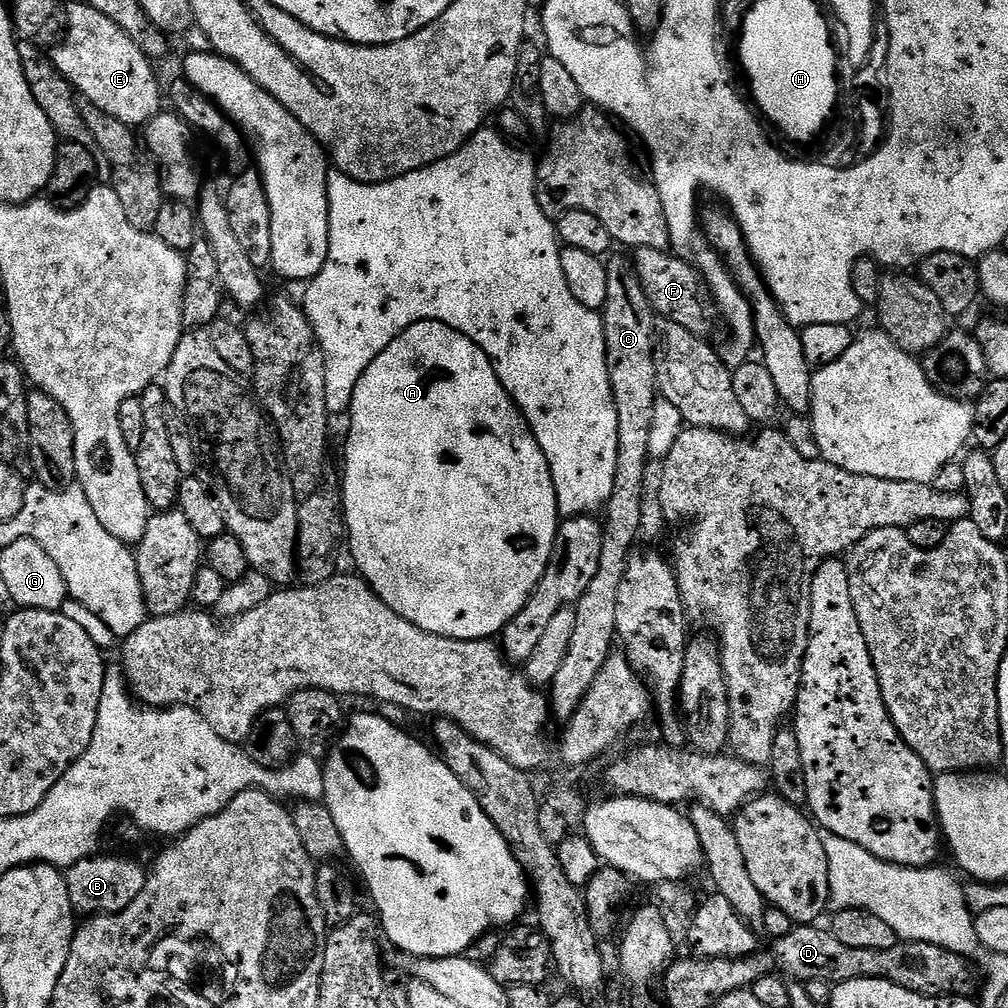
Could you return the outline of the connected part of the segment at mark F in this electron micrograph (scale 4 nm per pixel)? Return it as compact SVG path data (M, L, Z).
M635 249L634 263L642 290L646 290L646 298L659 319L678 322L678 326L690 330L690 334L707 337L712 328L712 316L708 313L710 296L705 281L697 269L695 272L686 261L671 254L676 255L668 250Z

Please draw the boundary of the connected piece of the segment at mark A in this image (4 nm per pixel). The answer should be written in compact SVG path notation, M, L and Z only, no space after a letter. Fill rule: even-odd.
M433 320L418 322L414 326L410 326L401 336L394 338L394 342L390 342L390 346L386 346L386 350L382 350L382 354L378 354L378 358L374 358L374 362L370 362L370 366L366 366L362 378L358 378L358 386L352 395L351 416L352 425L348 428L348 449L344 452L342 495L344 497L344 522L348 526L348 545L352 547L355 571L368 581L368 585L375 590L376 597L382 602L386 602L386 606L390 606L390 610L394 610L394 614L402 614L402 618L406 618L406 622L414 622L414 626L418 626L430 634L438 634L439 636L454 638L455 640L487 640L495 637L495 632L496 635L503 633L504 628L510 622L510 618L514 618L514 614L518 614L518 610L524 608L524 603L532 597L532 591L534 591L538 586L538 582L544 576L546 566L552 557L554 538L556 537L557 530L560 528L562 517L558 510L554 478L550 474L550 466L546 462L546 454L542 454L542 446L538 446L538 442L534 438L526 418L518 410L518 406L512 401L510 394L506 394L502 382L498 382L498 374L494 374L494 366L490 362L490 358L486 358L484 351L473 340L466 338L466 334L462 334L442 322L434 322Z

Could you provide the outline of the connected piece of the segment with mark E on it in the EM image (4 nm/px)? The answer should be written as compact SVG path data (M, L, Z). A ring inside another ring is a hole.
M76 2L76 4L67 5L66 16L68 12L68 37L64 40L64 45L61 46L57 52L53 51L51 53L52 61L56 63L56 69L61 72L67 78L67 80L72 83L73 89L87 103L98 106L98 110L102 110L106 114L110 114L114 118L118 118L118 122L126 122L133 126L143 126L157 116L158 113L162 111L162 104L160 104L160 84L156 81L156 72L154 69L153 61L148 59L146 53L141 50L140 47L135 44L127 34L122 31L121 28L117 26L114 22L110 22L110 18L106 18L106 14L102 14L102 10L94 10L94 6L86 6L83 2Z

